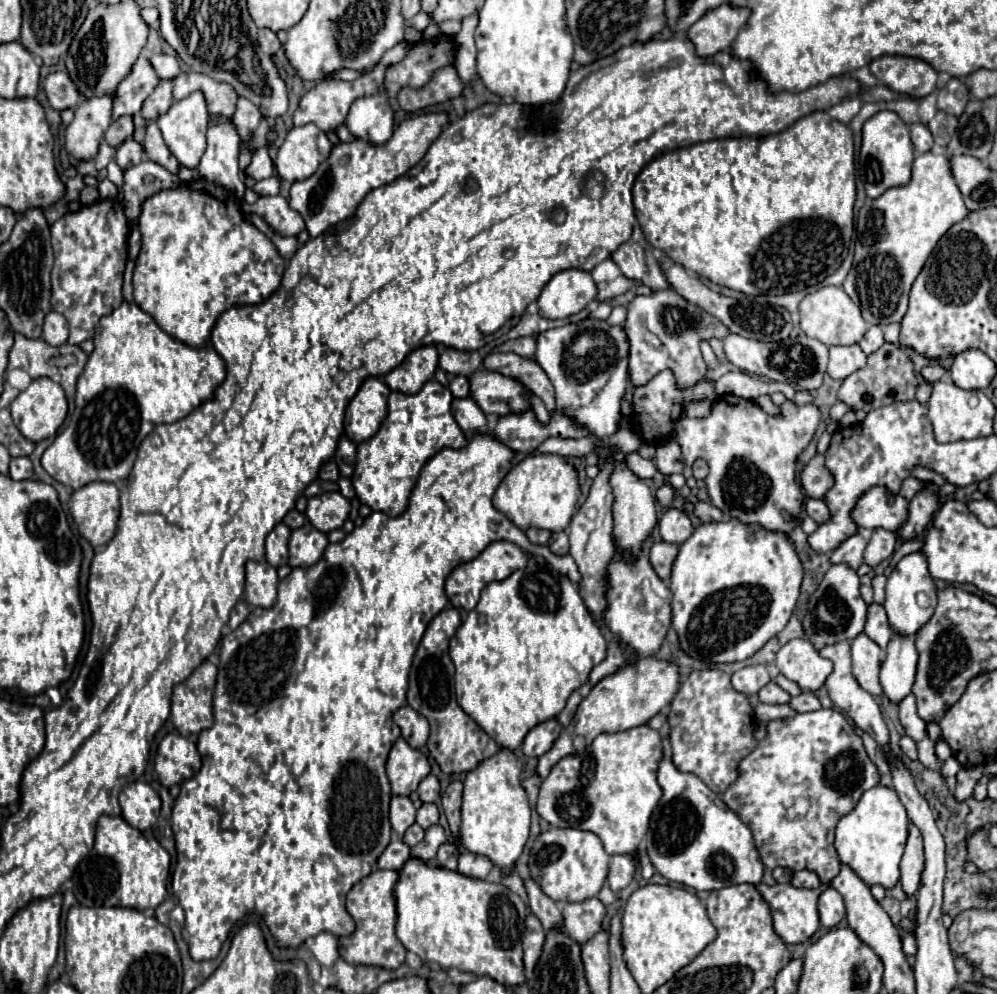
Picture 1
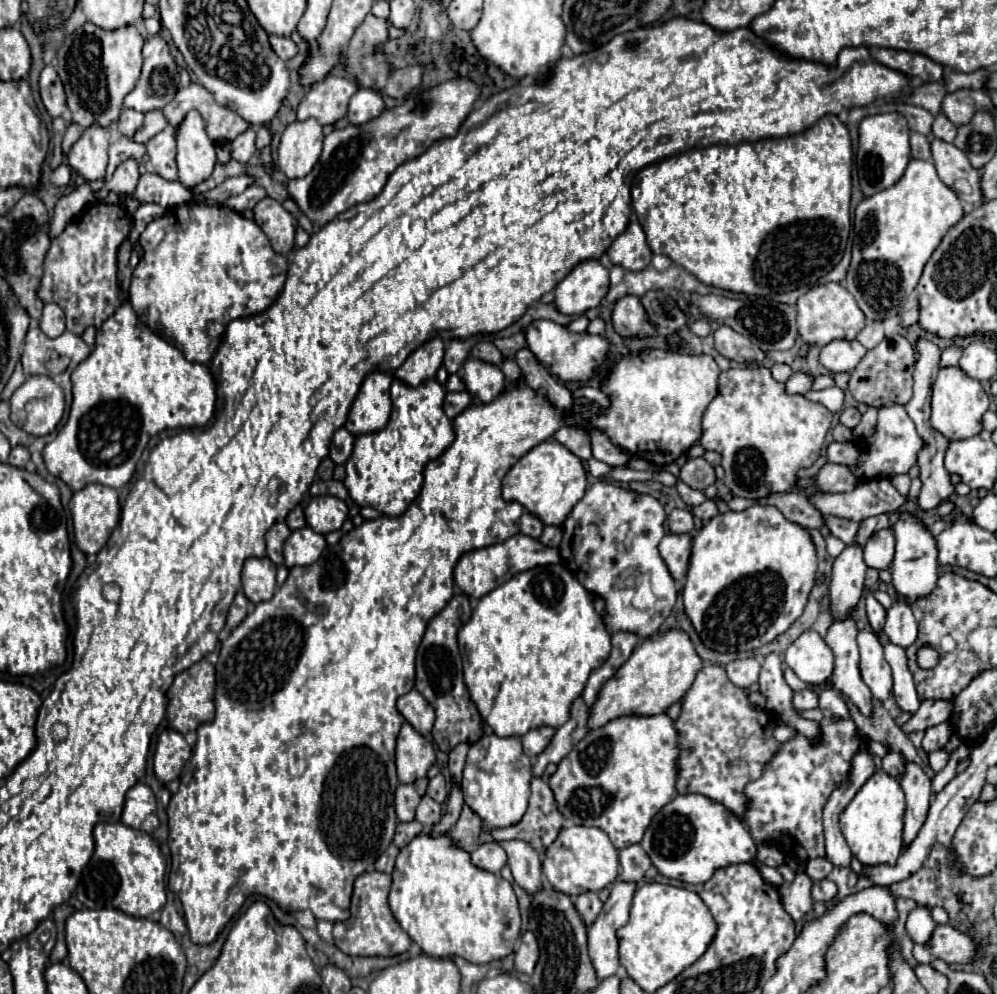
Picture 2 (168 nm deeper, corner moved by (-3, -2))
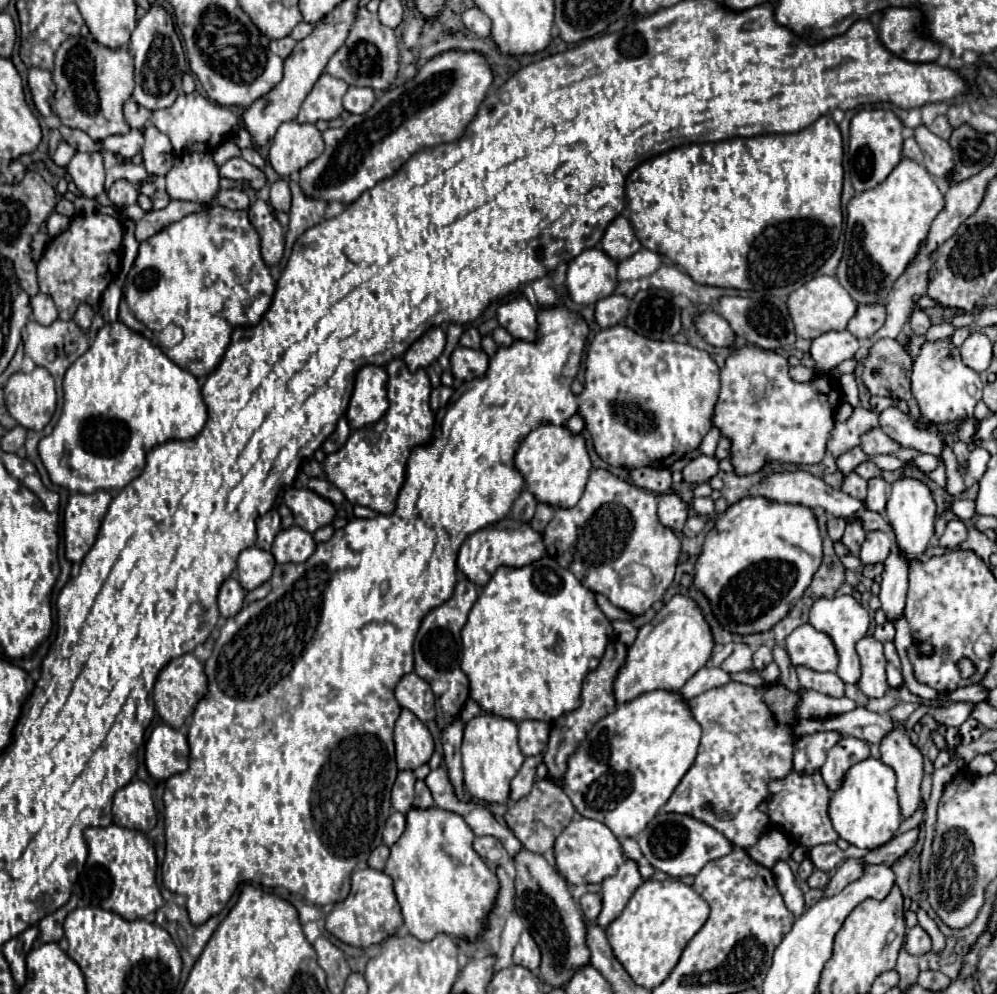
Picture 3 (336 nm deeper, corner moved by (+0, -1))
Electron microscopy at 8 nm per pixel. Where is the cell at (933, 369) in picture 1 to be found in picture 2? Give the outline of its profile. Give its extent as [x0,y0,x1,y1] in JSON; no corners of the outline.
[940,346,962,366]

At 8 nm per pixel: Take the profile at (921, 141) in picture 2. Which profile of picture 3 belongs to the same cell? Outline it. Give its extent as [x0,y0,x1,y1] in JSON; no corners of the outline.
[903,137,923,163]

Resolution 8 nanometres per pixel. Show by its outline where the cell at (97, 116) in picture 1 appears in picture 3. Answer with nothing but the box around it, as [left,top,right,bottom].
[67,151,105,199]

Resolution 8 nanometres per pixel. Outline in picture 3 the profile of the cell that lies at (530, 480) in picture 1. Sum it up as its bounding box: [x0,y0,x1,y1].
[515,425,591,507]

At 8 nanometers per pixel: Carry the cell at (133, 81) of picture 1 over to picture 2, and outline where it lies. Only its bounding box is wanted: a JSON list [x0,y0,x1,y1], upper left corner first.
[124,34,180,112]

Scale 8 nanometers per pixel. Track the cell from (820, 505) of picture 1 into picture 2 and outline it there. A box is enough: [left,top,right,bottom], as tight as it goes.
[824,516,860,544]

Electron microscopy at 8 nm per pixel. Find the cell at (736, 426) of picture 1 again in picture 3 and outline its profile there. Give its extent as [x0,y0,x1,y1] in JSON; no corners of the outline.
[711,345,841,475]

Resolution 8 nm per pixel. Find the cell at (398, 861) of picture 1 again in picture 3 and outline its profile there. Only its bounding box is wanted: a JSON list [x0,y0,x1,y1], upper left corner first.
[369,845,389,871]

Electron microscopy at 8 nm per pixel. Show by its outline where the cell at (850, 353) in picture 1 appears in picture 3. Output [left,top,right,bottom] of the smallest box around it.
[811,331,859,373]

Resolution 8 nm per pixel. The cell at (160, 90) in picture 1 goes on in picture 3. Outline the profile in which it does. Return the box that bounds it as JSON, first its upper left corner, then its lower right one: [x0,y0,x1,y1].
[103,129,143,159]

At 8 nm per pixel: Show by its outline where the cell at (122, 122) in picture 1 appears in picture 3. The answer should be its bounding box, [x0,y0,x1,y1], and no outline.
[123,101,151,129]

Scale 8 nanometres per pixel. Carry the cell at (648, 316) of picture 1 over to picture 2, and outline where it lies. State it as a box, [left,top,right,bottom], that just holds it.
[612,296,654,338]

